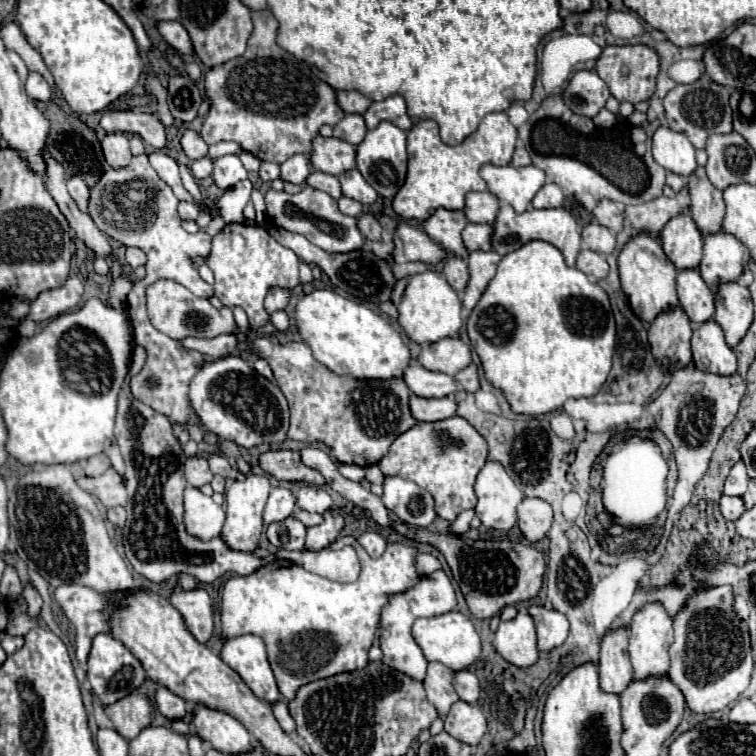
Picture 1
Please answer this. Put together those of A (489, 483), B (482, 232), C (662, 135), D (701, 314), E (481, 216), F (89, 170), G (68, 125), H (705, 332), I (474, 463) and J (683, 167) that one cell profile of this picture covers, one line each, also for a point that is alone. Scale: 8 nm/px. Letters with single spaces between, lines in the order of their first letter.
A
B
C J
D
E
F G
H
I

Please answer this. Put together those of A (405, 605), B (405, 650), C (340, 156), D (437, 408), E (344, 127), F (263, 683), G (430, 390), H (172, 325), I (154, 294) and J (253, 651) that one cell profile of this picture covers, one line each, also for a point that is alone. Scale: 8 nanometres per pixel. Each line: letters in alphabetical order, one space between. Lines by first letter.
A B
C
D
E
F J
G
H I

